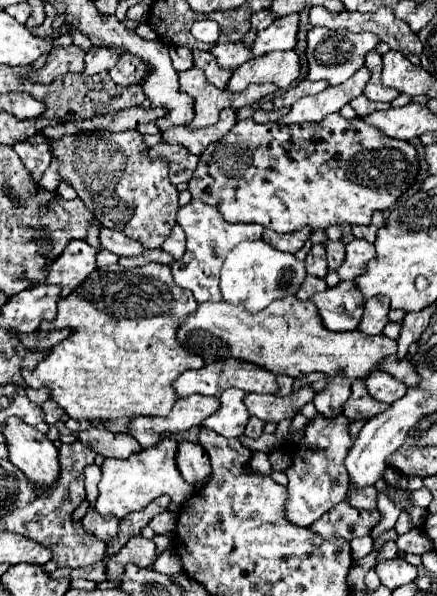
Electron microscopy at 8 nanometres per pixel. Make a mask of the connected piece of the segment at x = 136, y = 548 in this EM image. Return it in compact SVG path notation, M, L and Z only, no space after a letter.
M134 536L130 538L130 542L114 556L114 558L106 558L106 568L110 570L110 578L108 580L116 580L124 574L124 566L128 562L148 568L156 562L158 554L156 554L156 544L152 540L146 540L142 536Z

